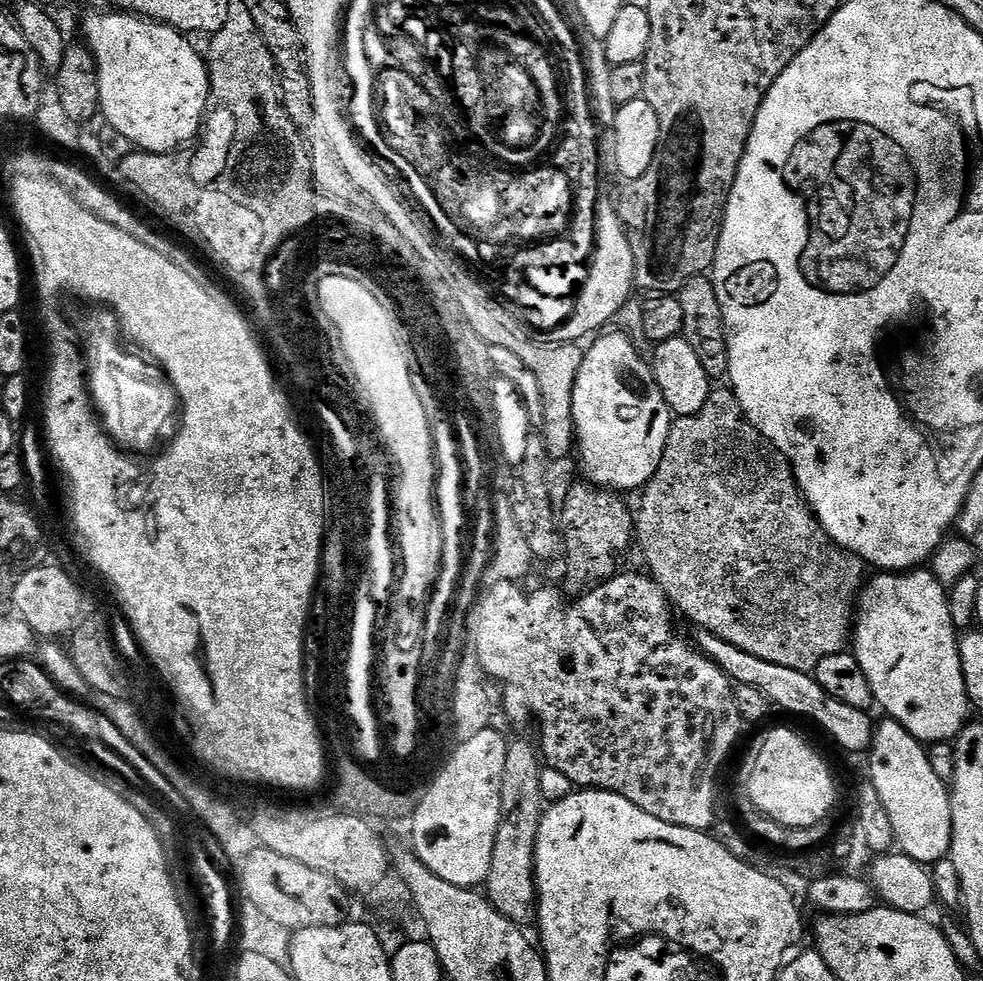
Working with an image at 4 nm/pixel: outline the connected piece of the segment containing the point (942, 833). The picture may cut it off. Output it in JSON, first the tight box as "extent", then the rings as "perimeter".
{"extent":[870,718,952,866],"perimeter":[[[884,718],[881,724],[879,721],[872,737],[871,756],[870,779],[877,788],[878,797],[881,798],[882,805],[890,816],[895,843],[899,851],[925,866],[934,866],[945,859],[952,851],[952,797],[949,785],[942,778],[938,778],[938,774],[934,774],[934,769],[930,767],[925,745],[915,740],[898,721]]]}

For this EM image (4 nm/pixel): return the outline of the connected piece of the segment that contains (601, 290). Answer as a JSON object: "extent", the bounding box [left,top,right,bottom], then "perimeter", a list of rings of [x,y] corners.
{"extent":[554,238,635,342],"perimeter":[[[626,238],[620,240],[597,239],[595,250],[590,260],[592,275],[584,288],[579,289],[578,299],[575,301],[571,315],[566,323],[554,332],[555,339],[560,342],[572,342],[577,339],[576,332],[592,331],[599,333],[607,320],[612,320],[616,312],[620,311],[630,298],[635,287],[635,268],[633,266],[633,252]]]}

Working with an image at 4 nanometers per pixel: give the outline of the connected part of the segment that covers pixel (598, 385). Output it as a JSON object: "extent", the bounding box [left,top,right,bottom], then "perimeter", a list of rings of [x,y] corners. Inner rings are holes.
{"extent":[572,332,674,494],"perimeter":[[[612,332],[609,334],[609,336],[604,336],[604,337],[603,336],[604,335],[601,335],[599,338],[596,338],[596,339],[601,338],[601,340],[594,341],[593,344],[590,346],[587,345],[587,348],[586,348],[586,351],[584,354],[584,362],[583,362],[582,366],[580,367],[580,370],[578,372],[578,378],[576,379],[576,382],[574,384],[574,394],[572,395],[572,420],[575,421],[575,423],[576,423],[575,443],[578,445],[578,456],[579,456],[579,452],[580,452],[580,464],[582,467],[584,467],[585,474],[588,475],[588,476],[585,476],[587,483],[594,484],[594,485],[596,485],[597,488],[609,489],[617,494],[629,494],[628,492],[634,491],[635,488],[637,488],[637,490],[643,490],[643,489],[647,488],[648,483],[650,483],[652,480],[656,479],[656,471],[658,471],[658,469],[660,469],[660,463],[662,462],[662,458],[664,457],[664,451],[666,450],[666,444],[668,442],[668,439],[670,438],[670,434],[672,433],[672,425],[674,423],[674,413],[673,413],[673,410],[670,407],[670,405],[666,402],[666,398],[662,394],[662,390],[660,389],[660,387],[658,386],[658,382],[654,378],[654,374],[652,373],[651,363],[649,363],[649,361],[646,359],[646,356],[645,356],[645,360],[644,360],[643,354],[640,353],[638,349],[636,349],[635,342],[632,341],[630,337],[623,336],[623,334],[620,332]]]}

